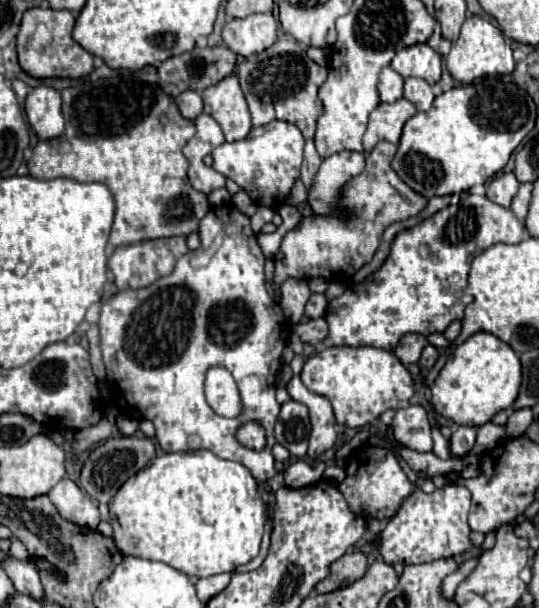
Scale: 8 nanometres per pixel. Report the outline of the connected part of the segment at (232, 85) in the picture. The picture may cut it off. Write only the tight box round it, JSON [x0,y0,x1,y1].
[202,74,252,142]

